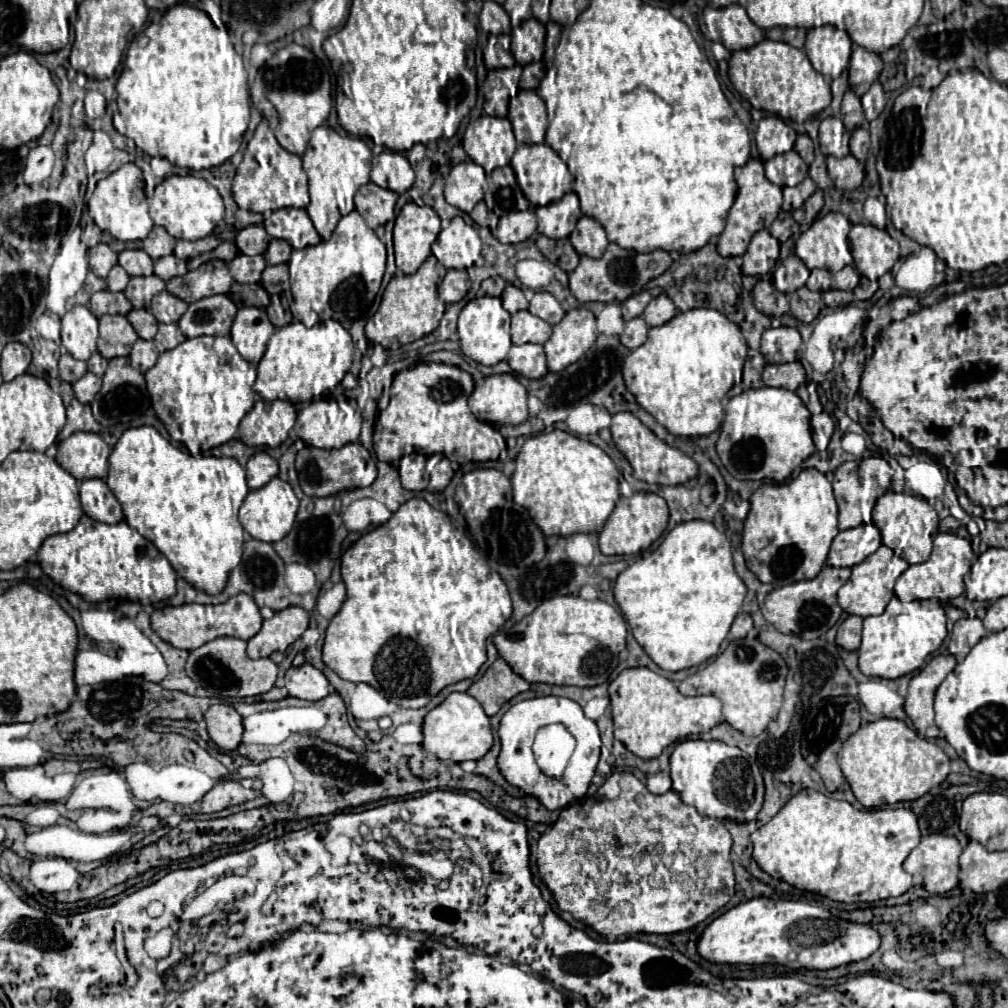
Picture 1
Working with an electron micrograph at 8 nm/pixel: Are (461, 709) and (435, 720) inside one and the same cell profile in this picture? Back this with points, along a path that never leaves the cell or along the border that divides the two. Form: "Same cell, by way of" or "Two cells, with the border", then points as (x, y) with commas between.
Same cell, by way of (451, 723)

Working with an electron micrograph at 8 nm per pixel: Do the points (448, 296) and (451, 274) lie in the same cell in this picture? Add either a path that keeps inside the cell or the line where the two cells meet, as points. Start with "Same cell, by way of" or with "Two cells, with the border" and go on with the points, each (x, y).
Same cell, by way of (446, 285)

